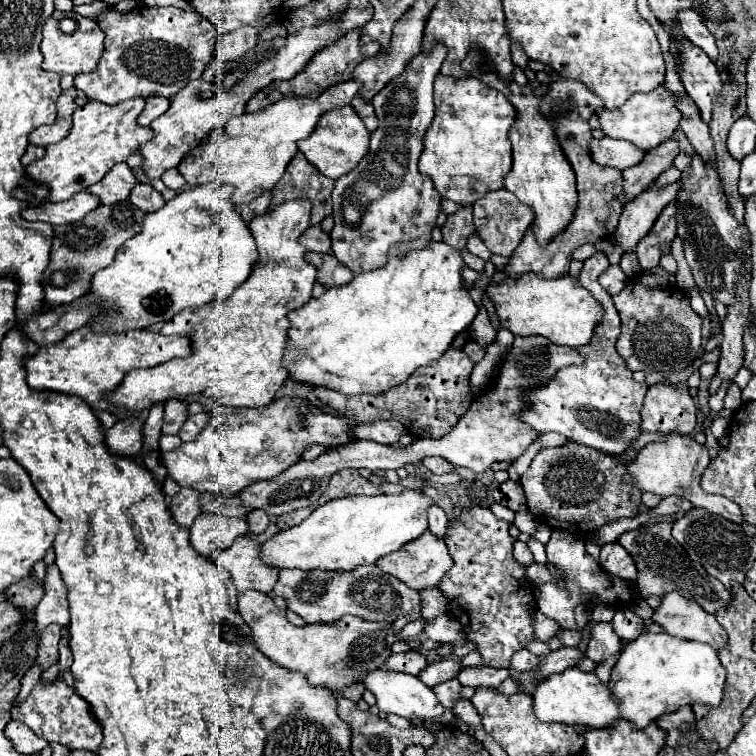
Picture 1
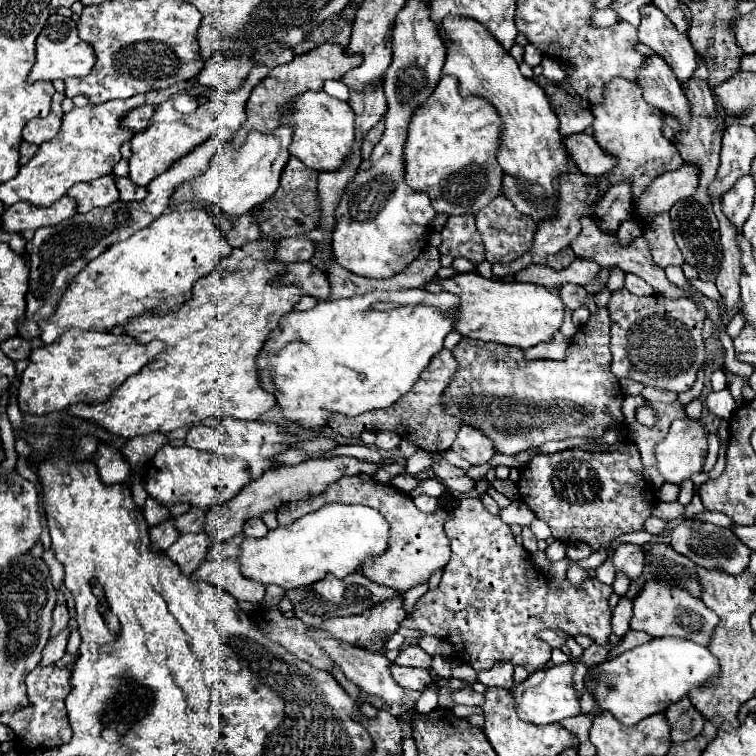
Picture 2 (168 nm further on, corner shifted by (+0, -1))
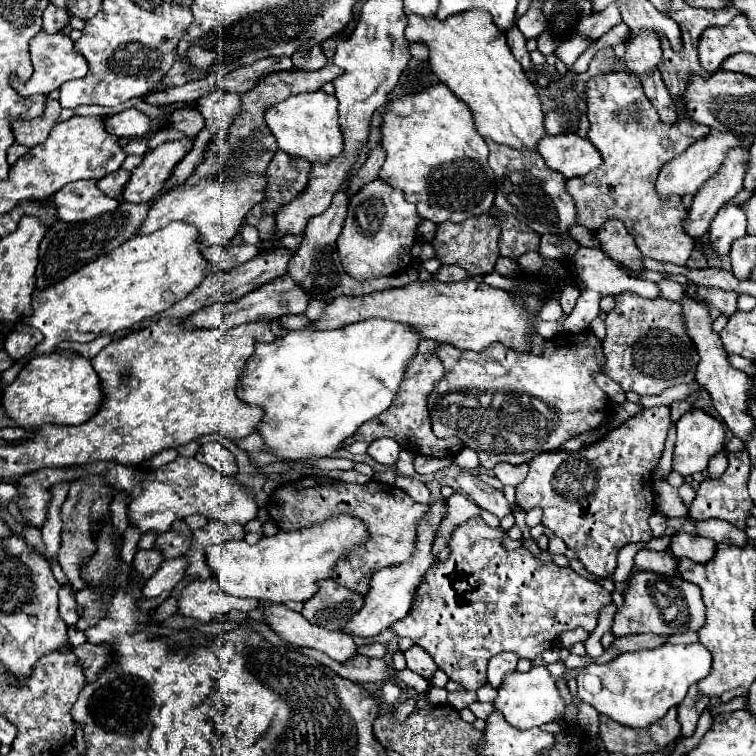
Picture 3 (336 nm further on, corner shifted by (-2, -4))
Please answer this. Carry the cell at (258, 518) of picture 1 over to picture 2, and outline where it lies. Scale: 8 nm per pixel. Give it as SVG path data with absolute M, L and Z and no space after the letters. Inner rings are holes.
M254 517L254 519L248 519L244 523L244 535L246 537L264 537L268 533L268 527L262 523L260 517Z

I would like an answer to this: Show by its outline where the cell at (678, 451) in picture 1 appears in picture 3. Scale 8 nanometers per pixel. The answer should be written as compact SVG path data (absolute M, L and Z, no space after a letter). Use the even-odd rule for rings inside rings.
M694 408L680 416L676 426L678 438L672 458L672 470L682 476L704 472L708 468L708 460L724 446L722 422Z

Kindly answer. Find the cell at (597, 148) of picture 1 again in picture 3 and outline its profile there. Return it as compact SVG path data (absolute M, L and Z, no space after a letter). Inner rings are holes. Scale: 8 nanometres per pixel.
M578 134L546 136L538 142L538 154L544 158L548 168L560 172L564 178L586 176L604 162L596 146Z

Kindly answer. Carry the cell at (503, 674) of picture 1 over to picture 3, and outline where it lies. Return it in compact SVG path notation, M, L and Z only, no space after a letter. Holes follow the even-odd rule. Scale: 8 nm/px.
M502 652L498 656L494 656L488 664L488 684L498 690L504 676L508 672L514 672L516 670L516 662L518 662L518 656L512 654L512 652Z

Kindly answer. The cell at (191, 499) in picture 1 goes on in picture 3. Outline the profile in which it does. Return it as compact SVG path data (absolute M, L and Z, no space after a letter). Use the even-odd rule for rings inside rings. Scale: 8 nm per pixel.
M150 548L150 550L138 550L134 556L134 568L138 572L138 576L142 576L144 580L150 578L162 564L164 556L158 548Z

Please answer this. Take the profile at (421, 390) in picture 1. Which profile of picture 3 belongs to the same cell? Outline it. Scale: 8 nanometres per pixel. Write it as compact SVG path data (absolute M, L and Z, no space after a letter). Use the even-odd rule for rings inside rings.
M434 354L414 356L414 362L410 362L410 370L406 370L402 390L400 390L398 398L394 400L394 406L390 406L390 410L386 410L386 414L380 414L378 418L374 418L370 422L364 422L362 428L356 430L356 434L352 438L346 438L342 442L342 446L350 446L356 440L374 442L378 438L388 436L388 438L394 438L402 448L412 450L416 454L434 456L434 458L452 458L452 456L456 456L462 448L462 440L456 438L456 436L436 438L434 432L432 432L430 414L428 414L428 396L442 378L444 378L444 366L442 366L438 356L434 356Z

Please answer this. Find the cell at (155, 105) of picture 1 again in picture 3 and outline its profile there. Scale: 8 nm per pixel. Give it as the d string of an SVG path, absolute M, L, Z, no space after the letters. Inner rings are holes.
M130 108L130 110L124 110L124 112L104 118L104 126L110 134L114 134L118 138L144 136L150 130L150 118L144 112Z

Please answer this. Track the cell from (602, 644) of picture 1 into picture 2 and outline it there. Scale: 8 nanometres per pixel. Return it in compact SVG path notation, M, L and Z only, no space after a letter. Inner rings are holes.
M466 497L454 509L454 513L444 521L444 531L450 539L452 557L444 567L442 581L436 589L426 591L412 613L402 621L402 627L422 631L426 635L434 635L438 639L446 639L454 647L454 657L468 663L474 671L490 669L496 661L510 661L512 665L524 665L542 669L550 659L550 645L546 641L536 639L536 631L540 629L560 629L570 633L572 637L584 633L594 639L598 645L606 645L610 627L610 605L608 599L612 595L612 587L600 583L598 579L586 579L582 585L574 587L568 579L564 579L558 587L550 581L548 575L534 569L530 561L530 553L514 541L510 527L496 515L490 515L480 499Z

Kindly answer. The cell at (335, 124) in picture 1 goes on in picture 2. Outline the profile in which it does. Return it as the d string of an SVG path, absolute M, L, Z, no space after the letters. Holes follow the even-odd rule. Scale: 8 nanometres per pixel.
M304 91L304 95L298 95L292 99L292 109L280 117L280 125L292 125L292 143L290 143L290 155L302 159L308 167L316 171L336 171L344 159L352 153L354 145L354 111L346 101L338 101L324 91Z

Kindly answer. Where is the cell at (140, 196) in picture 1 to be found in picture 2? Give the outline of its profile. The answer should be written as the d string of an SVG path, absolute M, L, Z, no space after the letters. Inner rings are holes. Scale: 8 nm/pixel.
M114 175L114 179L116 179L116 189L120 191L122 201L142 201L146 197L146 189L130 183L130 179L118 177L118 175Z

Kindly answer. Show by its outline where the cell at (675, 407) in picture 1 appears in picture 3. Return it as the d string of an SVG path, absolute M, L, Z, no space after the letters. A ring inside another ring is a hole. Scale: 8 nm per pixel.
M654 480L654 496L656 496L654 498L656 508L664 516L668 516L668 518L672 518L672 516L686 518L688 516L688 508L682 504L678 490L672 488L666 480Z

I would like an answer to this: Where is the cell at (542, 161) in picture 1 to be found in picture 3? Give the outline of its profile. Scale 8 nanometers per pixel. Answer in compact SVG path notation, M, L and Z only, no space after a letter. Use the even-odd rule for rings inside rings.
M470 10L470 14L454 14L442 22L436 18L408 16L406 38L430 46L432 72L464 100L482 138L520 152L536 152L538 142L546 136L542 104L534 84L510 52L506 36L490 22L490 14Z

